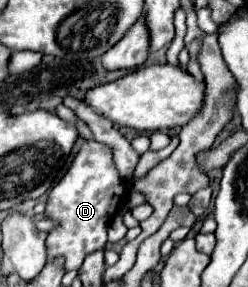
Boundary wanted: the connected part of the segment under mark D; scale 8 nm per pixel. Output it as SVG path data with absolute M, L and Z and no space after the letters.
M88 140L82 144L78 154L72 160L68 172L60 178L60 182L48 192L44 218L56 222L56 226L48 232L46 238L46 254L48 262L54 258L64 258L64 270L78 270L82 260L106 246L106 230L110 218L120 210L120 206L128 198L128 184L120 178L112 152L108 146Z

